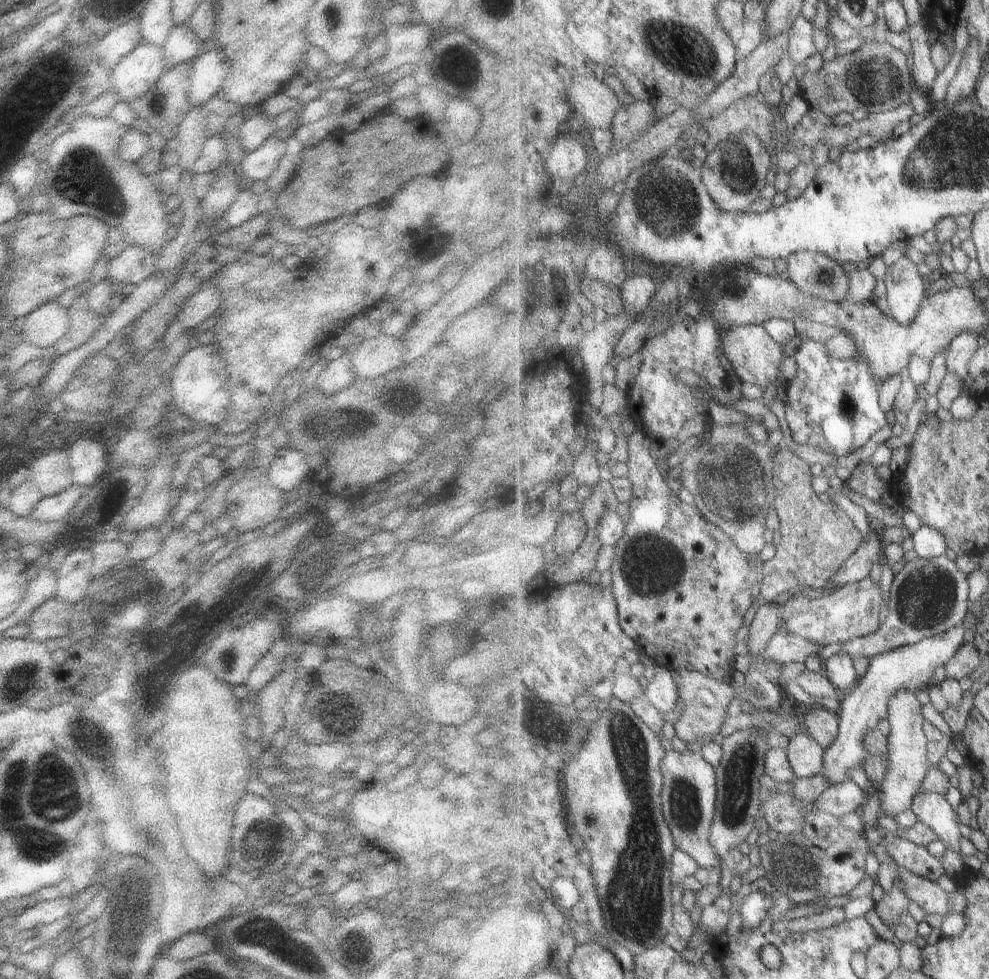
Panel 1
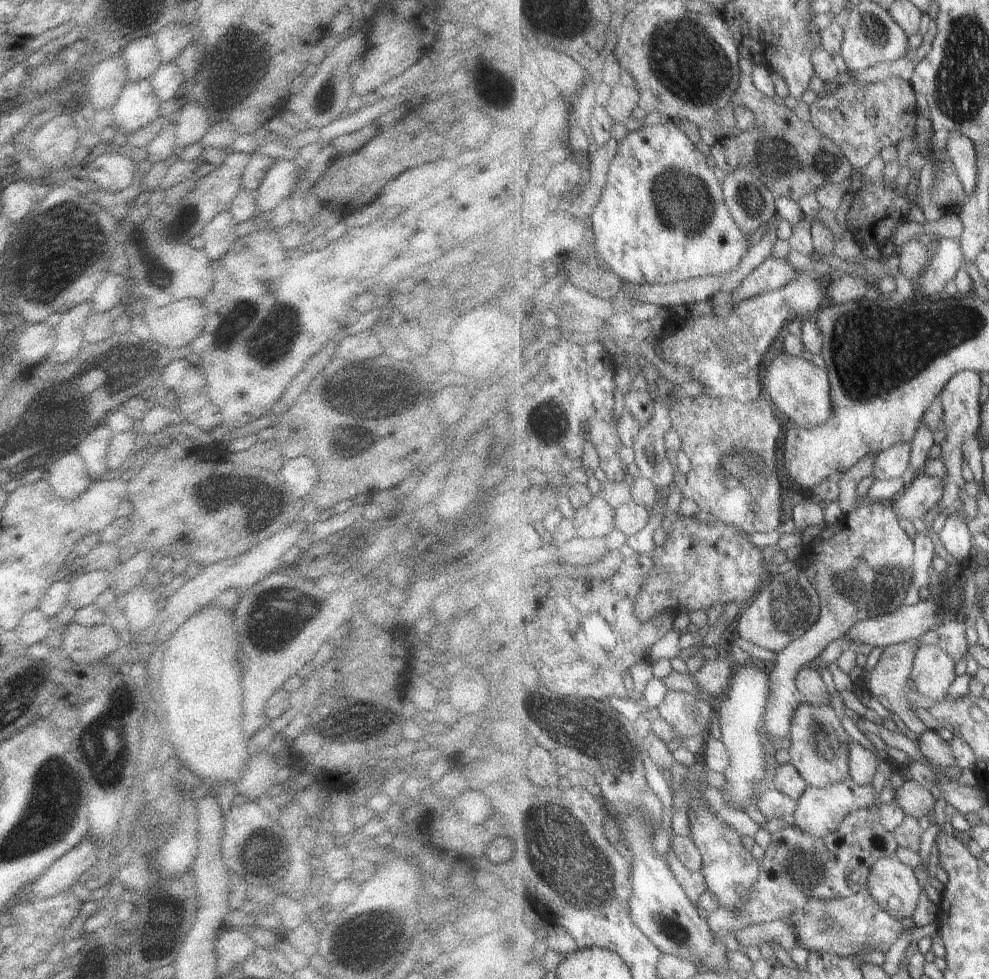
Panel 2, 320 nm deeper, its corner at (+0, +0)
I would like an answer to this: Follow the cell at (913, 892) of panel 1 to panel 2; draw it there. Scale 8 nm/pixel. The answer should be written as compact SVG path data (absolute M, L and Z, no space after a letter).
M895 857L881 859L871 868L868 888L875 900L899 921L910 921L924 893L915 870Z

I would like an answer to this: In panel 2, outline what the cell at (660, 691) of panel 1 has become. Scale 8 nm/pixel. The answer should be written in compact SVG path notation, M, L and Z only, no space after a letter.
M669 691L657 708L660 717L675 727L682 740L708 736L713 710L707 700L701 700L693 693Z

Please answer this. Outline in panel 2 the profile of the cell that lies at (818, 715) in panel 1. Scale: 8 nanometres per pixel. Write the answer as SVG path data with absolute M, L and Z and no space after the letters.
M849 740L849 774L858 784L873 784L879 756L855 740Z

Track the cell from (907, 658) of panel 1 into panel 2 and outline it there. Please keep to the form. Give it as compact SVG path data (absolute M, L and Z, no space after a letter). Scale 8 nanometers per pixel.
M851 776L843 782L835 782L831 786L818 788L808 786L799 798L797 810L790 819L790 824L795 824L797 828L803 828L803 832L815 836L815 838L825 838L831 832L839 828L839 824L847 819L853 812L863 808L871 808L878 804L879 795L876 794L872 784L858 784Z

